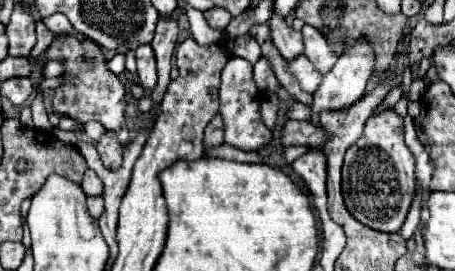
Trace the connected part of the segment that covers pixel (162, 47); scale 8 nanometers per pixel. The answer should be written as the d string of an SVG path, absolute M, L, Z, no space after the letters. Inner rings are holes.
M160 17L158 27L156 27L156 35L150 43L150 47L154 49L154 57L156 57L156 67L158 67L158 83L150 93L154 107L160 105L162 97L166 93L166 87L170 83L170 63L172 63L172 55L176 49L176 41L178 41L176 21L170 21L170 17Z

